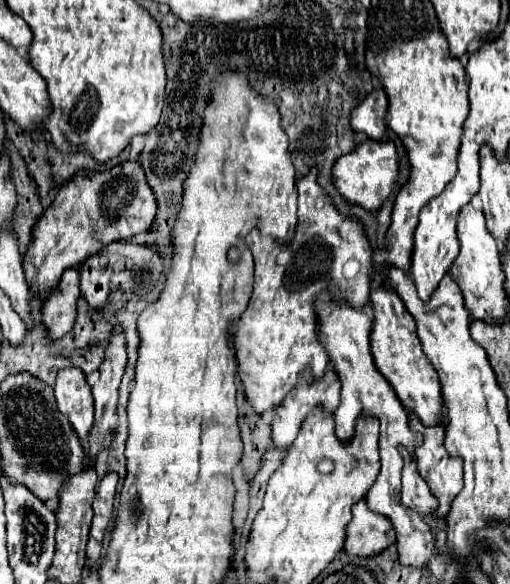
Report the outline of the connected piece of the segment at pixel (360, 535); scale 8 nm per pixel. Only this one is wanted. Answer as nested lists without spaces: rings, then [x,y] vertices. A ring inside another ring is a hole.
[[[361,499],[353,505],[353,519],[347,525],[345,549],[353,555],[373,555],[395,543],[395,527],[385,515],[379,515],[367,507]]]

